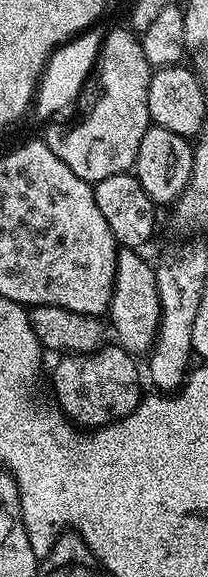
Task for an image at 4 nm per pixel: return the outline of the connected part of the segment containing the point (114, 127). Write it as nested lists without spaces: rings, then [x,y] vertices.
[[[131,28],[108,29],[104,34],[98,58],[100,71],[100,98],[92,105],[92,110],[65,135],[58,124],[52,123],[42,134],[45,145],[54,151],[78,175],[78,179],[95,183],[110,175],[127,173],[135,166],[138,143],[146,135],[150,118],[148,116],[148,92],[154,67],[142,51],[140,37]]]

